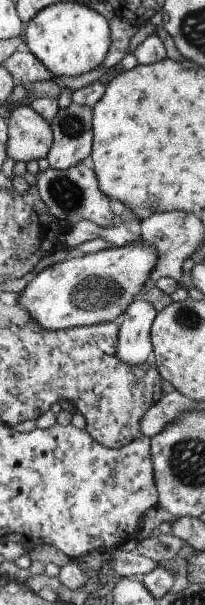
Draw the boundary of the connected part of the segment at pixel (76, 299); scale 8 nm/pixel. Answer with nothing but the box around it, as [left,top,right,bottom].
[18,241,158,331]

